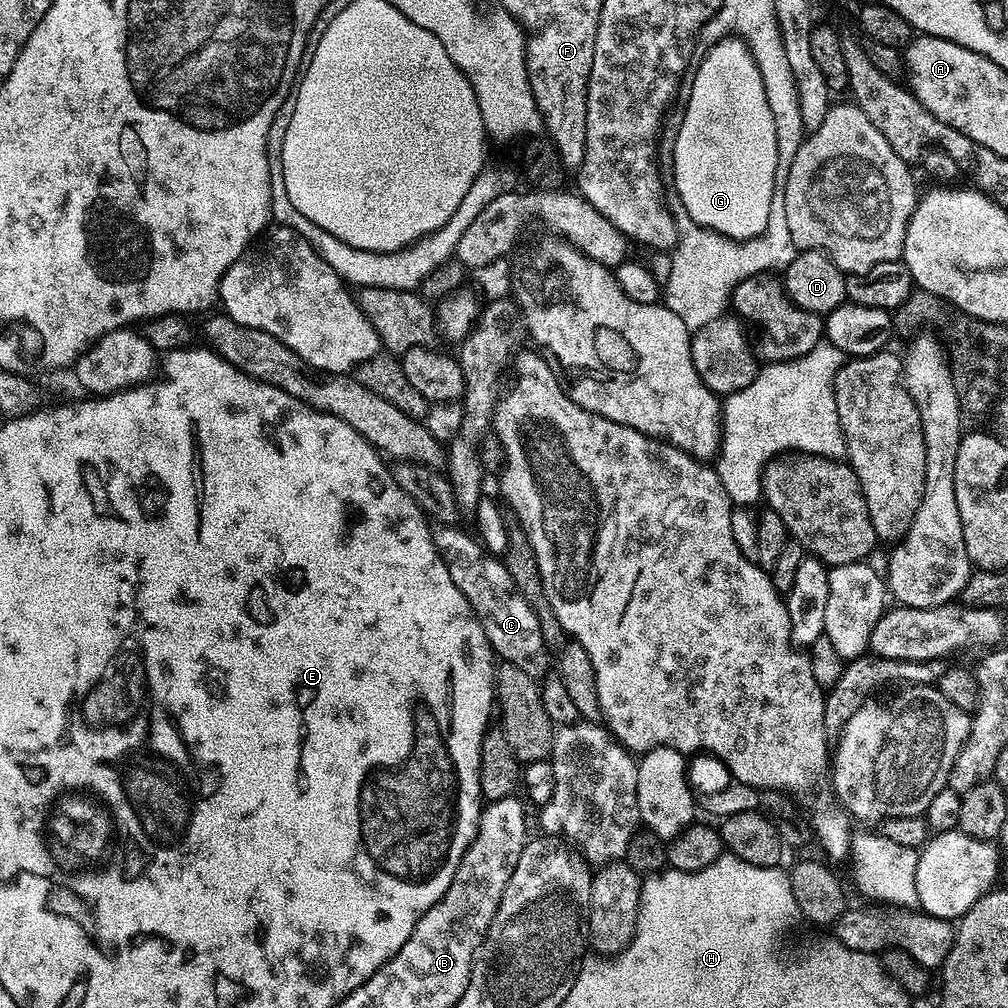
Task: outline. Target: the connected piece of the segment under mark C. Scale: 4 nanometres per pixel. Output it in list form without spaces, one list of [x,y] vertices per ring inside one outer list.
[[[440,526],[434,532],[436,549],[446,570],[450,570],[450,578],[454,578],[454,586],[458,586],[470,602],[486,638],[492,643],[493,653],[503,663],[518,666],[518,670],[535,678],[547,677],[550,649],[544,642],[539,618],[520,596],[503,559],[488,555],[479,539],[469,536],[460,526]]]

